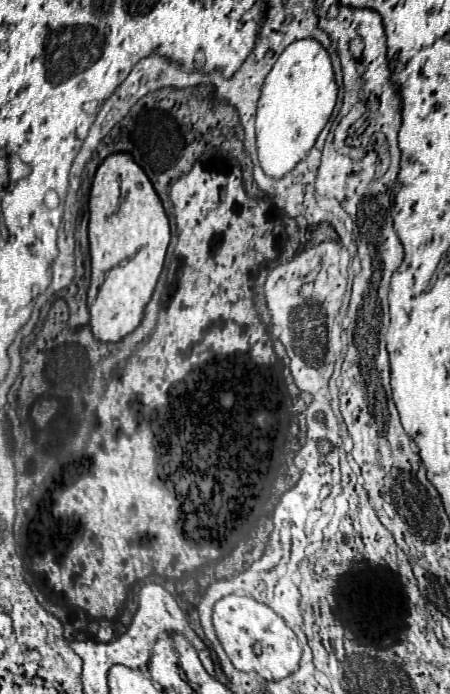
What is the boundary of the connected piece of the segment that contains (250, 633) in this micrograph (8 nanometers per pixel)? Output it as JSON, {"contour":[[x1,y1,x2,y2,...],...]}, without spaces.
{"contour":[[224,596,214,606,214,628,230,656,234,668,242,672,258,672,264,678,286,678,298,670,302,648,292,628,270,606,250,596]]}

